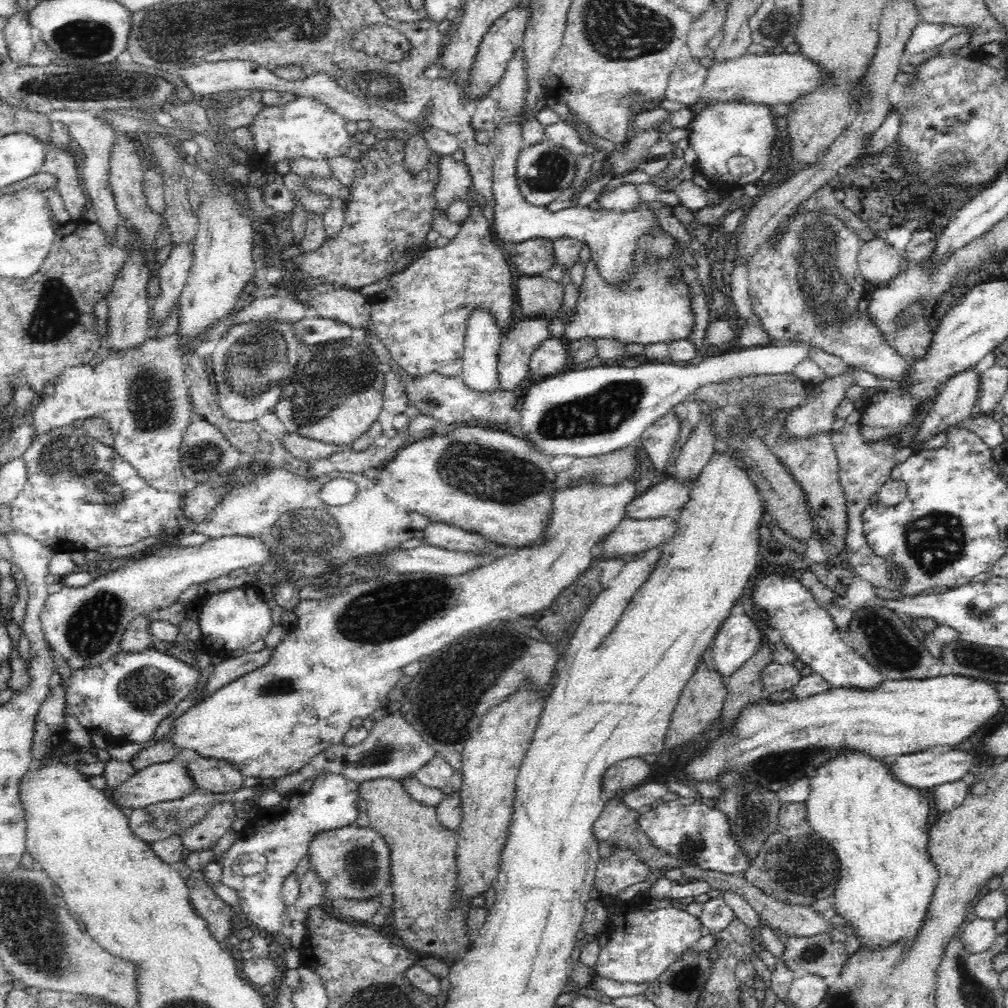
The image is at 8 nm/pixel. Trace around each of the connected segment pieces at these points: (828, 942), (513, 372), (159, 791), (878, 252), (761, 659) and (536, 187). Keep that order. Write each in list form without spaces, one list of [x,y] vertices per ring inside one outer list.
[[[828,933],[810,937],[784,937],[784,963],[792,970],[794,978],[815,974],[822,977],[828,986],[838,980],[847,960],[845,945],[831,939]]]
[[[530,318],[514,324],[502,340],[497,369],[501,390],[513,391],[529,371],[529,359],[546,338],[550,338],[550,320]]]
[[[159,762],[145,766],[140,770],[137,770],[128,780],[124,781],[123,784],[118,786],[116,791],[113,791],[111,799],[125,811],[134,809],[147,808],[148,806],[160,803],[160,802],[171,802],[181,800],[186,796],[193,794],[199,788],[194,781],[194,777],[190,775],[190,769],[187,763],[180,764],[180,762]]]
[[[882,238],[866,240],[857,256],[857,269],[874,288],[884,287],[900,274],[903,257],[904,253]]]
[[[765,642],[742,666],[728,676],[725,703],[719,717],[722,726],[733,721],[743,706],[761,700],[762,669],[768,663],[772,663],[771,643]]]
[[[544,138],[536,145],[526,147],[518,156],[516,175],[520,190],[530,204],[546,207],[547,204],[565,195],[570,189],[578,169],[578,159],[569,149]]]

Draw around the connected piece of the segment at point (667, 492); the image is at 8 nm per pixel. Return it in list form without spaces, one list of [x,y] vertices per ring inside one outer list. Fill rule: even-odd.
[[[668,476],[641,496],[634,497],[625,506],[625,518],[646,520],[676,514],[689,499],[693,484],[680,484]]]

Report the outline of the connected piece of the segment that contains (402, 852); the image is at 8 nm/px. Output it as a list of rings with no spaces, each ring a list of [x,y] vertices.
[[[377,778],[359,783],[360,796],[366,802],[368,827],[378,832],[388,844],[391,854],[390,891],[394,895],[394,905],[390,911],[389,921],[396,929],[403,942],[424,956],[439,958],[448,963],[454,962],[470,950],[471,944],[464,931],[468,906],[453,908],[451,902],[458,882],[456,877],[456,849],[458,834],[442,827],[437,818],[437,810],[417,802],[409,794],[402,781],[393,778]]]

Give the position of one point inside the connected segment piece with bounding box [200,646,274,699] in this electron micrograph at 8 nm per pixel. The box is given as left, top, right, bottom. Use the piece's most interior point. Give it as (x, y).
(229, 669)

